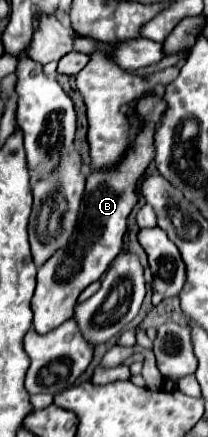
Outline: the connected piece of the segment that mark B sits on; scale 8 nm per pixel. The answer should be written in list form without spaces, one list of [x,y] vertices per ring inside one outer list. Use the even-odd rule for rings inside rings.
[[[156,95],[142,97],[138,101],[138,113],[144,119],[144,131],[138,135],[136,143],[128,149],[126,157],[122,159],[122,165],[112,173],[92,171],[88,175],[78,227],[70,239],[70,245],[66,249],[60,249],[56,255],[52,255],[52,259],[48,259],[48,263],[44,263],[38,269],[38,277],[36,277],[38,285],[32,297],[36,333],[44,335],[56,329],[58,325],[62,325],[66,319],[70,319],[82,289],[98,281],[108,271],[110,261],[122,251],[122,237],[126,233],[126,221],[136,203],[136,181],[142,177],[148,163],[152,161],[152,155],[154,155],[152,135],[164,109],[166,109],[164,99]]]

